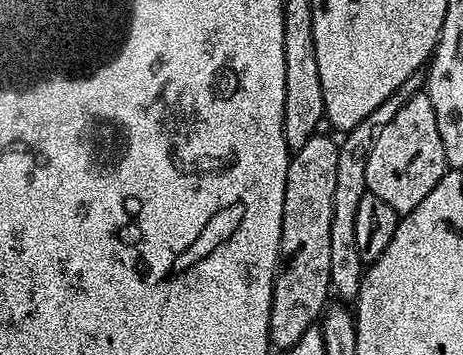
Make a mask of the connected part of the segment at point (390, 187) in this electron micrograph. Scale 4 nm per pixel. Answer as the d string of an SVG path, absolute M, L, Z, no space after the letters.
M425 91L417 93L400 107L400 111L396 111L392 123L388 123L374 140L366 164L366 188L380 195L380 199L399 215L405 215L418 206L420 199L424 199L436 183L440 183L447 171L444 143L440 143L440 127L436 127L432 99Z

